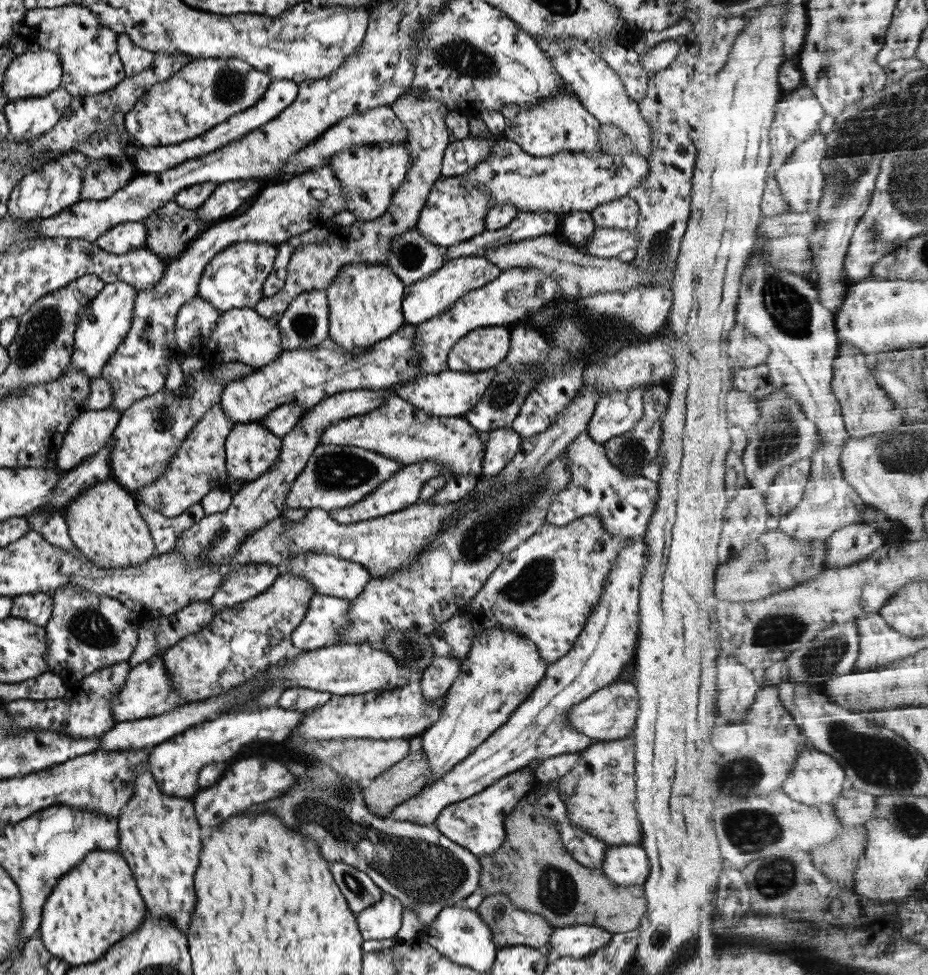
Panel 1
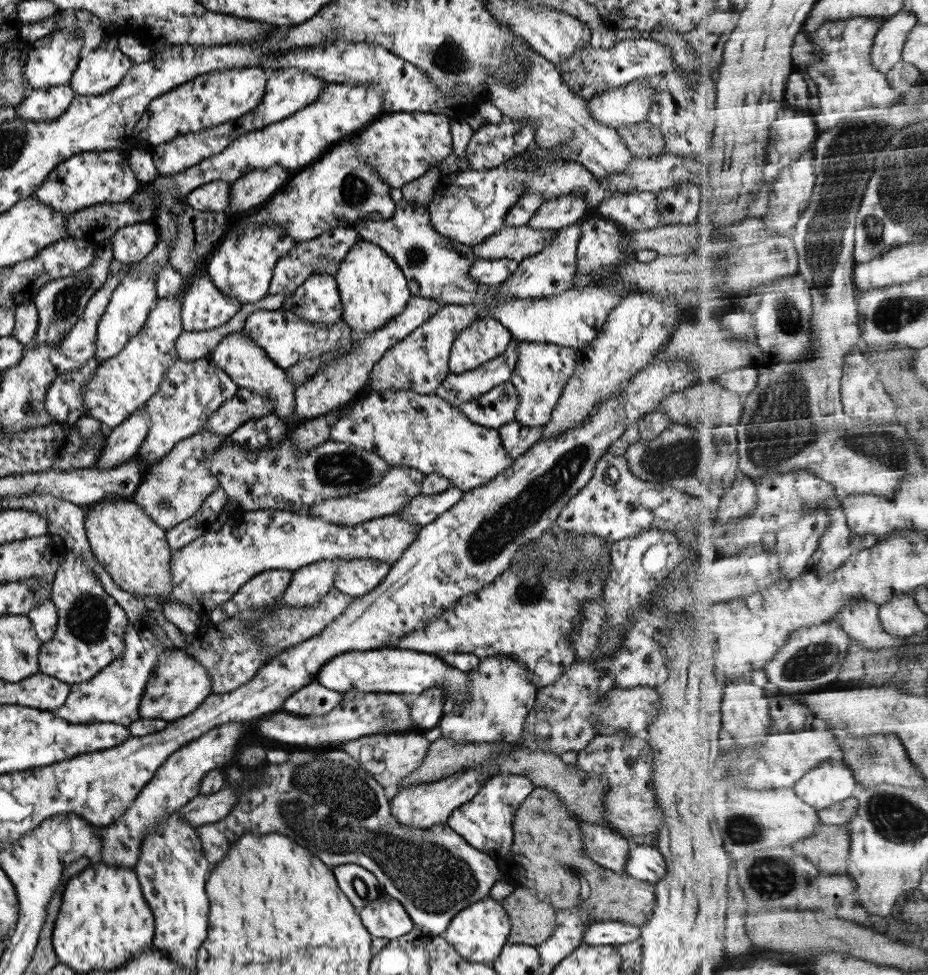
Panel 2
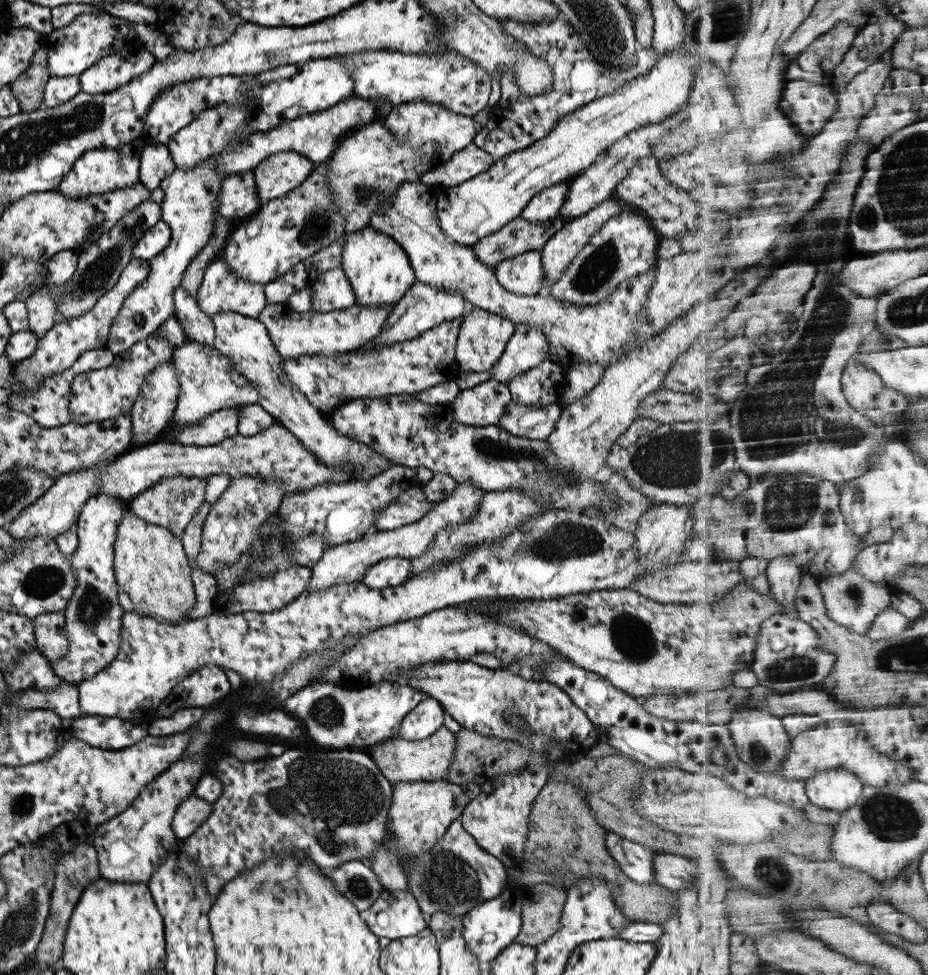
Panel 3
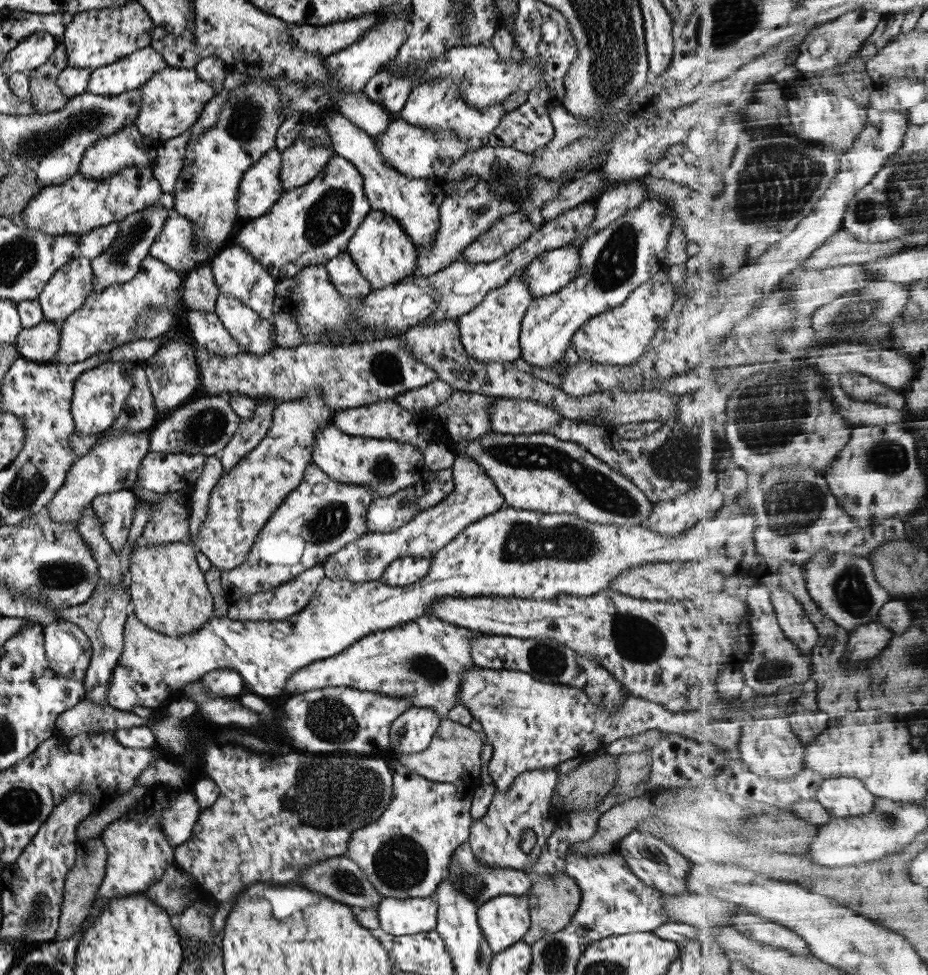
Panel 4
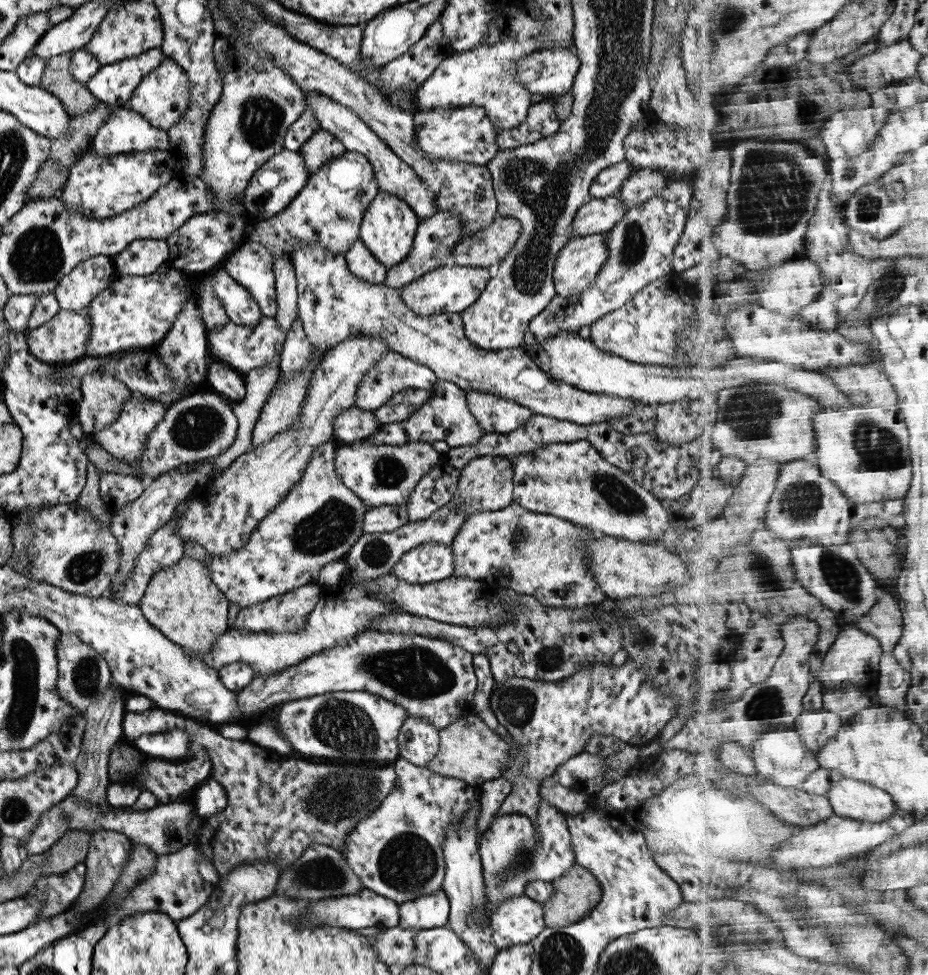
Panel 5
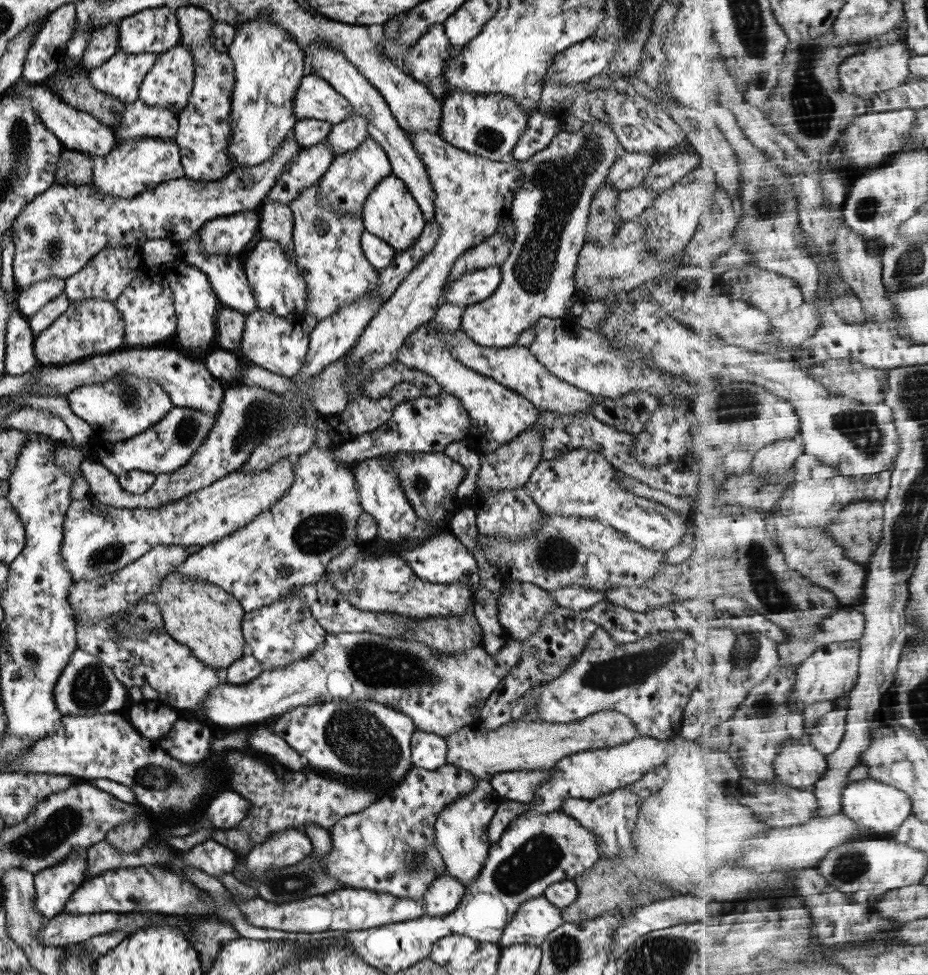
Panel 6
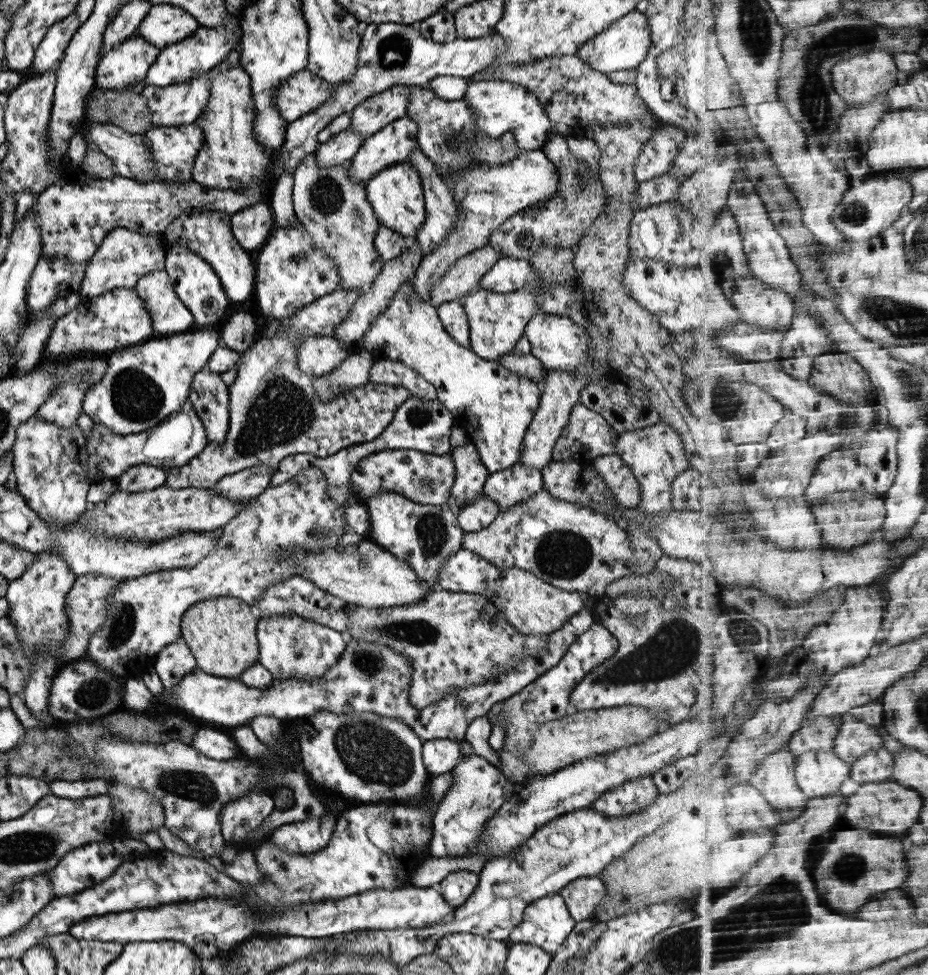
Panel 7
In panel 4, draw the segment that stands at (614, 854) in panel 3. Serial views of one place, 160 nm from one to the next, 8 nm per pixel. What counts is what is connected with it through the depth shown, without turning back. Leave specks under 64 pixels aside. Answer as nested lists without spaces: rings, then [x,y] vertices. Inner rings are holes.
[[[632,830],[621,840],[616,842],[617,853],[621,854],[621,859],[625,865],[641,883],[657,889],[663,896],[675,894],[689,894],[685,885],[686,872],[691,866],[691,861],[679,855],[667,844],[659,841],[652,833],[639,833]]]

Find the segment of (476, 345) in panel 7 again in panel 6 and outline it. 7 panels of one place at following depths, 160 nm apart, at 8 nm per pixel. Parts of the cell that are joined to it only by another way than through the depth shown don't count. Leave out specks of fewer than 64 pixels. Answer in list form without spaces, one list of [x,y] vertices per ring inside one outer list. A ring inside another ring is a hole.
[[[585,121],[576,132],[561,130],[553,136],[546,149],[516,162],[522,174],[522,183],[514,192],[510,206],[514,239],[506,259],[498,265],[498,287],[485,300],[468,304],[461,310],[460,328],[469,340],[482,347],[507,348],[515,345],[519,334],[531,328],[538,318],[566,317],[567,311],[578,298],[574,292],[573,271],[577,253],[585,241],[590,202],[604,182],[608,168],[620,153],[614,132],[604,122]]]

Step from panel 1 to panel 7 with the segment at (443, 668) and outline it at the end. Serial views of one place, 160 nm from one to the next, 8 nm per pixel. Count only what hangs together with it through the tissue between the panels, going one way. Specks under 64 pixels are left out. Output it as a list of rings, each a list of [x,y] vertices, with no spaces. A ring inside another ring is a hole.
[[[451,739],[422,741],[421,760],[430,775],[451,772],[460,759],[458,744]]]

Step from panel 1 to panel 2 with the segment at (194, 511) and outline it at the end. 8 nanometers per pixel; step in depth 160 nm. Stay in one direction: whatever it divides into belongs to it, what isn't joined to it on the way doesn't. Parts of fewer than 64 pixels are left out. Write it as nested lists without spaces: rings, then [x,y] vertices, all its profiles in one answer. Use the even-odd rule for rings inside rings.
[[[217,486],[217,489],[205,498],[187,520],[182,520],[178,525],[164,529],[165,540],[170,549],[176,551],[178,548],[189,544],[194,538],[211,530],[212,524],[218,518],[222,506],[227,500],[229,499],[225,491]]]

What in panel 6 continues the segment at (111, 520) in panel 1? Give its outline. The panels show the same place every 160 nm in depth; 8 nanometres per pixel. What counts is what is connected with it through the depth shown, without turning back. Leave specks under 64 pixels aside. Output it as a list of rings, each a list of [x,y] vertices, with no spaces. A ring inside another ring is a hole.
[[[173,572],[162,578],[154,596],[164,631],[175,642],[186,646],[205,666],[215,670],[227,668],[242,655],[245,642],[241,634],[241,618],[244,612],[232,594],[214,584]]]

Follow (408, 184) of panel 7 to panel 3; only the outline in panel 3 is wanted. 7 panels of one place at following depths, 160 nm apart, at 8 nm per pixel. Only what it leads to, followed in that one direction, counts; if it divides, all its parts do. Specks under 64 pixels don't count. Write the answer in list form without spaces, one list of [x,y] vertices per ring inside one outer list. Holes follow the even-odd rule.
[[[368,224],[355,232],[347,233],[341,256],[340,267],[353,291],[355,305],[389,306],[395,304],[416,281],[403,249],[391,236],[385,236],[373,230]]]

